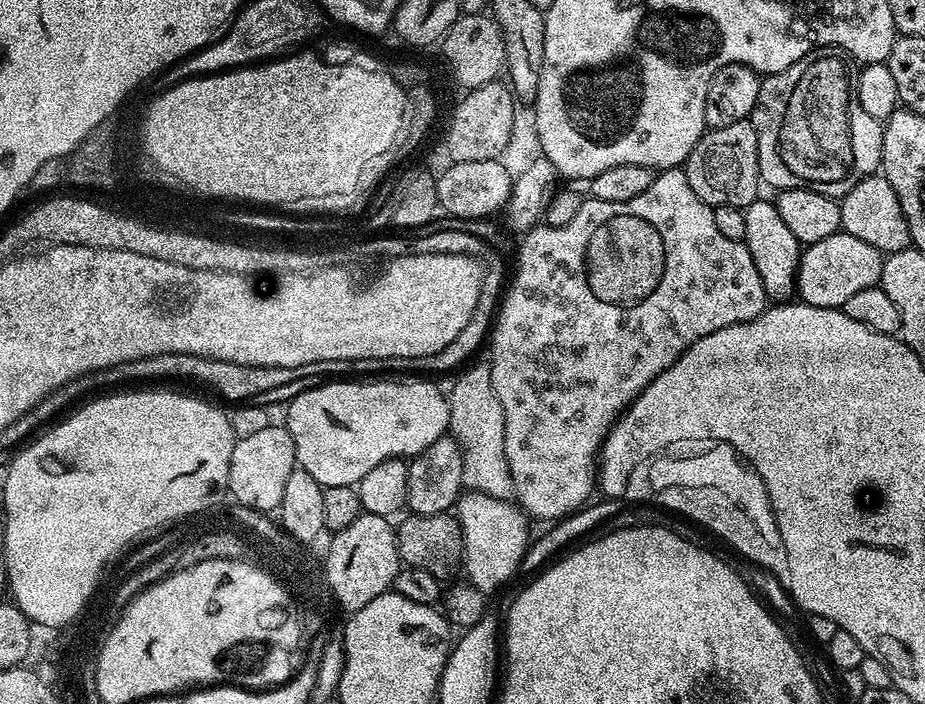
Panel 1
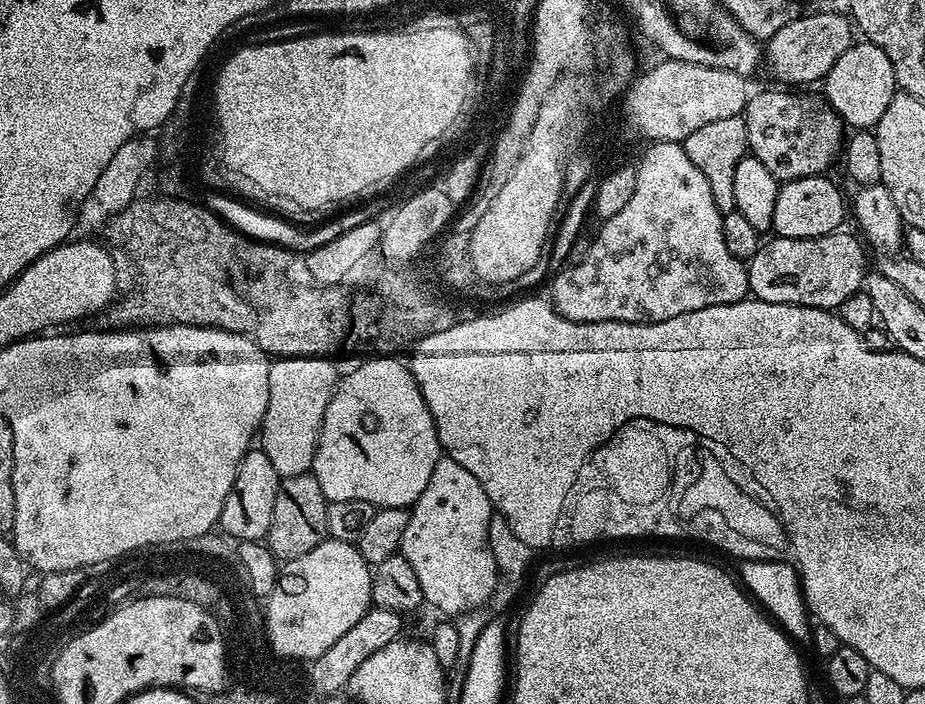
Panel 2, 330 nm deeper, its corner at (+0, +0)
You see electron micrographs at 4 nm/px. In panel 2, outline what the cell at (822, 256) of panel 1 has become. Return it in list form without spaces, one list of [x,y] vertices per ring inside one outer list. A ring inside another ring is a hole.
[[[848,230],[831,232],[818,238],[773,235],[768,239],[761,243],[754,258],[747,261],[748,290],[755,299],[771,304],[836,310],[842,302],[846,302],[846,298],[850,298],[850,294],[861,291],[866,275],[865,245],[859,239],[856,241]]]

